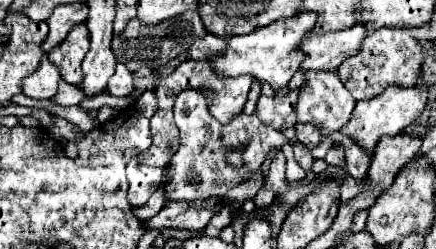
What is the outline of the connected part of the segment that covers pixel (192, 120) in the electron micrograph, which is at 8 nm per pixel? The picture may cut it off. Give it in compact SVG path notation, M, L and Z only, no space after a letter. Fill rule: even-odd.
M188 88L182 90L176 96L176 124L180 130L180 148L174 156L174 160L170 162L168 170L170 170L170 178L168 182L162 186L162 192L166 196L166 200L186 200L192 202L194 198L198 200L206 200L212 196L224 196L228 190L232 190L238 184L244 184L256 170L260 170L266 154L272 148L279 148L286 157L286 177L290 182L303 180L306 172L299 166L294 158L292 147L288 143L288 138L278 132L272 130L270 126L264 126L254 114L248 116L244 112L236 114L228 124L220 124L208 108L208 98L204 94L204 90L200 88ZM238 144L248 144L244 148L240 148ZM232 152L238 152L242 158L242 168L234 168L232 174L226 172L226 178L212 178L216 166L214 164L228 164L226 156L230 156ZM196 170L200 174L200 182L190 182L188 176L190 172Z

